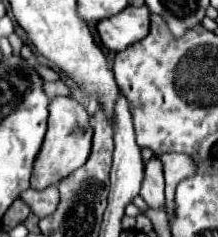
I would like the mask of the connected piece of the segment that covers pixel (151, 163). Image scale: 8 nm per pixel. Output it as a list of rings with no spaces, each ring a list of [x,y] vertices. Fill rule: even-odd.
[[[156,156],[146,162],[146,174],[140,188],[140,196],[152,210],[160,210],[164,206],[164,172]]]

